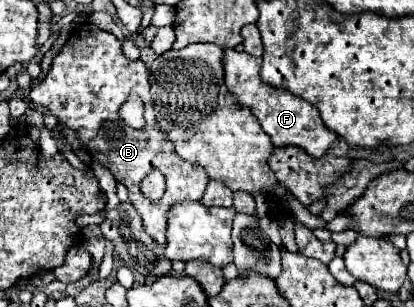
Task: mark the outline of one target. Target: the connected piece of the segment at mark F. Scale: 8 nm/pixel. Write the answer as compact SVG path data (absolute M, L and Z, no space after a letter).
M226 50L224 56L224 70L226 70L226 86L236 96L236 100L244 106L250 106L252 114L262 124L262 130L270 136L272 144L276 148L296 144L298 148L306 150L312 158L320 158L326 154L330 144L338 138L332 130L328 130L316 110L316 106L308 104L306 100L296 98L284 88L276 88L270 84L264 84L260 78L260 58L254 58L246 52Z

